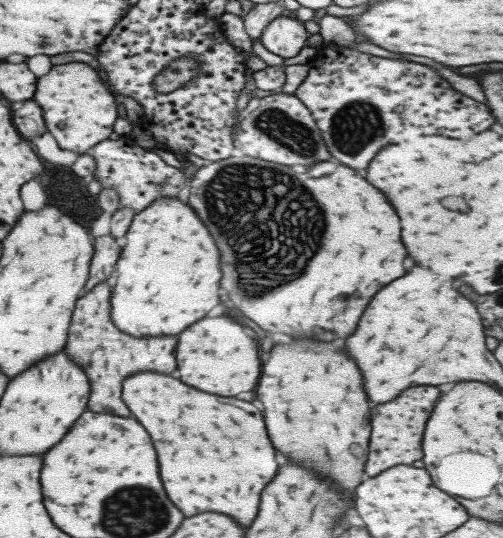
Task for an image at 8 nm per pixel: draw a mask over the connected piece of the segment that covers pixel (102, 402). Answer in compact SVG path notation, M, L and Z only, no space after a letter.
M102 235L94 238L93 254L90 259L90 267L87 280L85 281L80 297L76 300L69 328L64 351L69 355L69 360L80 366L89 381L90 397L88 397L88 411L94 413L112 413L120 417L128 417L128 409L124 407L121 399L121 383L124 378L133 373L142 371L156 371L156 373L172 373L176 361L174 361L174 347L176 347L176 337L132 337L121 332L113 325L110 319L110 294L106 279L116 264L121 248L118 247L115 239L110 235Z

